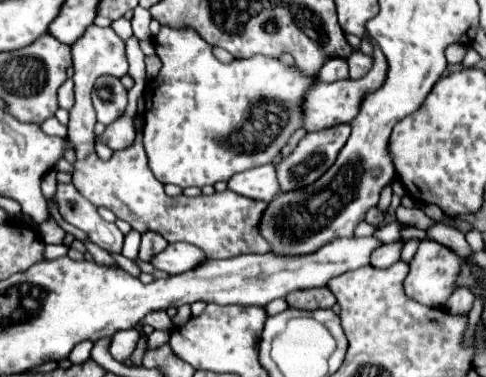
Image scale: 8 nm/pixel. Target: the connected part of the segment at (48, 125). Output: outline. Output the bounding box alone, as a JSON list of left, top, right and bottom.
[40,117,68,137]

